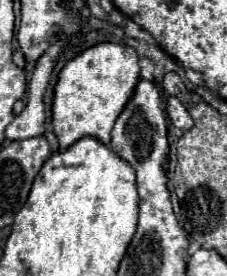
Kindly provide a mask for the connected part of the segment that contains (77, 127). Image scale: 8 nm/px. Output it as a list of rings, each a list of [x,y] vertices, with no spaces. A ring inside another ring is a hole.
[[[102,43],[68,61],[60,73],[52,105],[52,127],[54,135],[58,137],[60,149],[68,149],[82,137],[94,137],[100,143],[108,145],[114,121],[134,95],[138,81],[138,55],[128,45]]]

